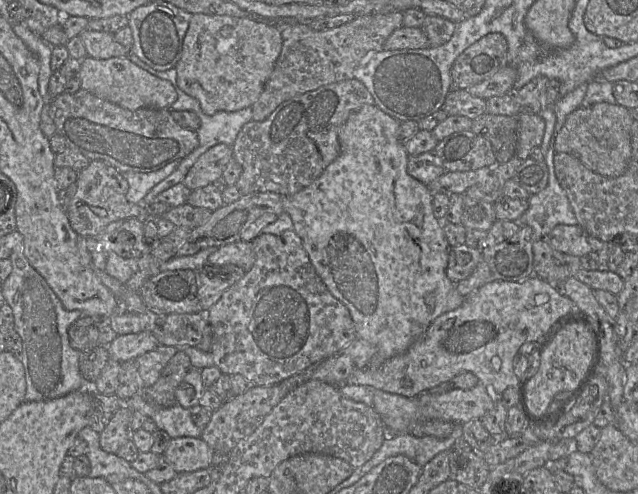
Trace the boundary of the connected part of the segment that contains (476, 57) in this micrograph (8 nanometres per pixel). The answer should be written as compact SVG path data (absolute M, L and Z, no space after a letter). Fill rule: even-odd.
M489 33L464 50L451 68L452 89L468 89L507 65L508 43L501 33Z

